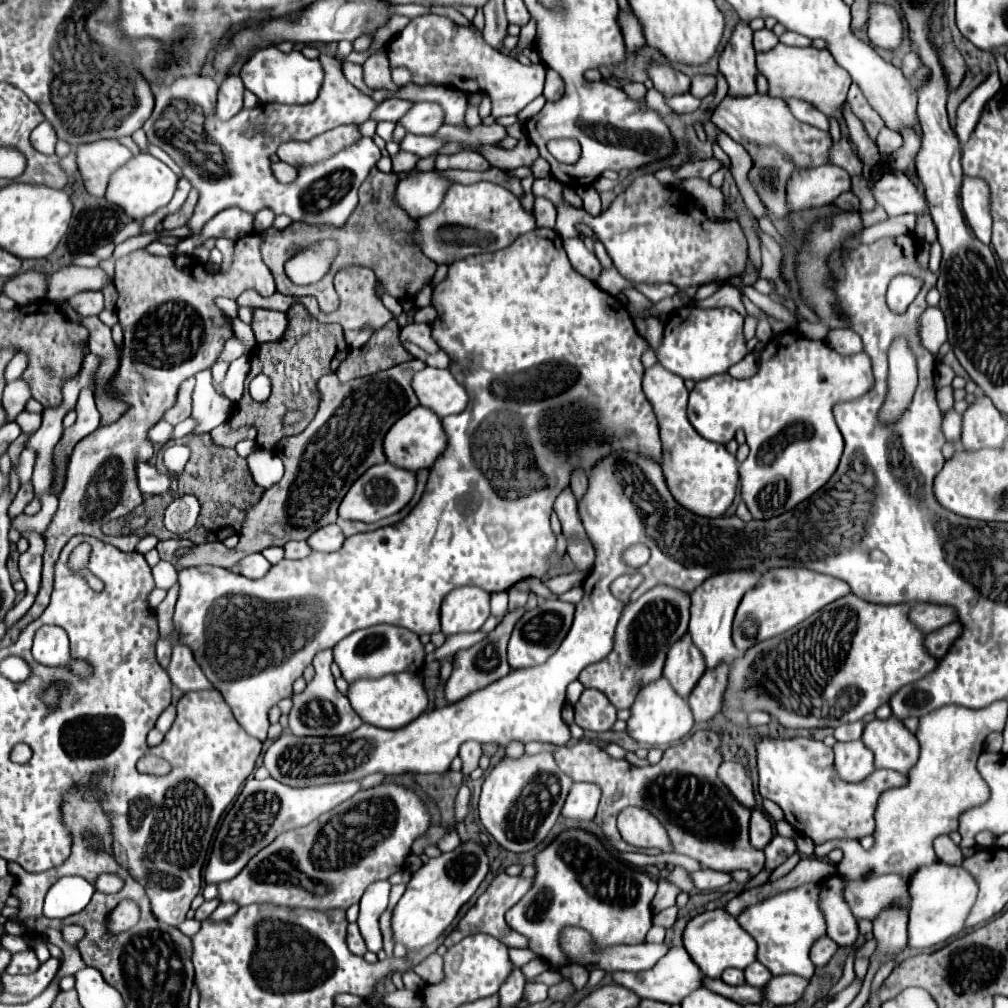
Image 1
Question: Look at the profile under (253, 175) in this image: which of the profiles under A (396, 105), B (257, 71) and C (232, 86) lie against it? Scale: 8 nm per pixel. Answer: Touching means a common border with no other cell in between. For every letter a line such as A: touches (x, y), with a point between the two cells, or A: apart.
A: touches (372, 110)
B: touches (303, 103)
C: touches (215, 109)

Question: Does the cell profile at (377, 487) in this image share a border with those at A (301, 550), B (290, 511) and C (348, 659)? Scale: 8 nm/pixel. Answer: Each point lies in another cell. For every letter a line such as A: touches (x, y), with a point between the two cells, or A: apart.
A: apart
B: touches (353, 483)
C: apart

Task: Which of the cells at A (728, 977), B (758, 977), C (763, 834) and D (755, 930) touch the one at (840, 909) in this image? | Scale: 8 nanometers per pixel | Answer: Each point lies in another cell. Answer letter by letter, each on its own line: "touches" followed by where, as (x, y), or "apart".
A: apart
B: apart
C: apart
D: touches (822, 911)

